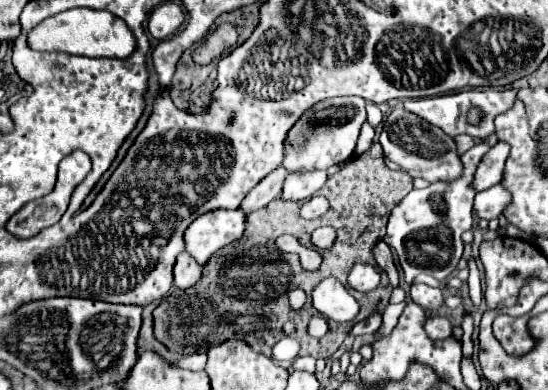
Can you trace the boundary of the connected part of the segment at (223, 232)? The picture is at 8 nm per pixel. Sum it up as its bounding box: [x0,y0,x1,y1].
[185,209,245,263]

